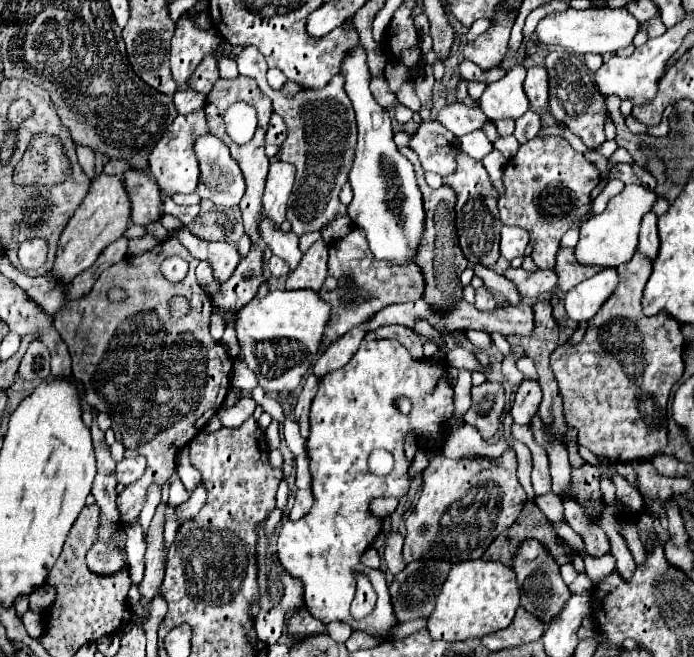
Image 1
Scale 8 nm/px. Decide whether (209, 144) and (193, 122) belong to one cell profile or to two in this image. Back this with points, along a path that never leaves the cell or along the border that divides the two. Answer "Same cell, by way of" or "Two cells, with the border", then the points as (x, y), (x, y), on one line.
Two cells, with the border (197, 194), (198, 185), (200, 184), (201, 171), (200, 162), (197, 158), (195, 150), (196, 139), (211, 132)

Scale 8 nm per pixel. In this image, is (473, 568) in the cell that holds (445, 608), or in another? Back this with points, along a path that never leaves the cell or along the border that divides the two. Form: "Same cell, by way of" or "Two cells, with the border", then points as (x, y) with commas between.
Same cell, by way of (446, 610)

